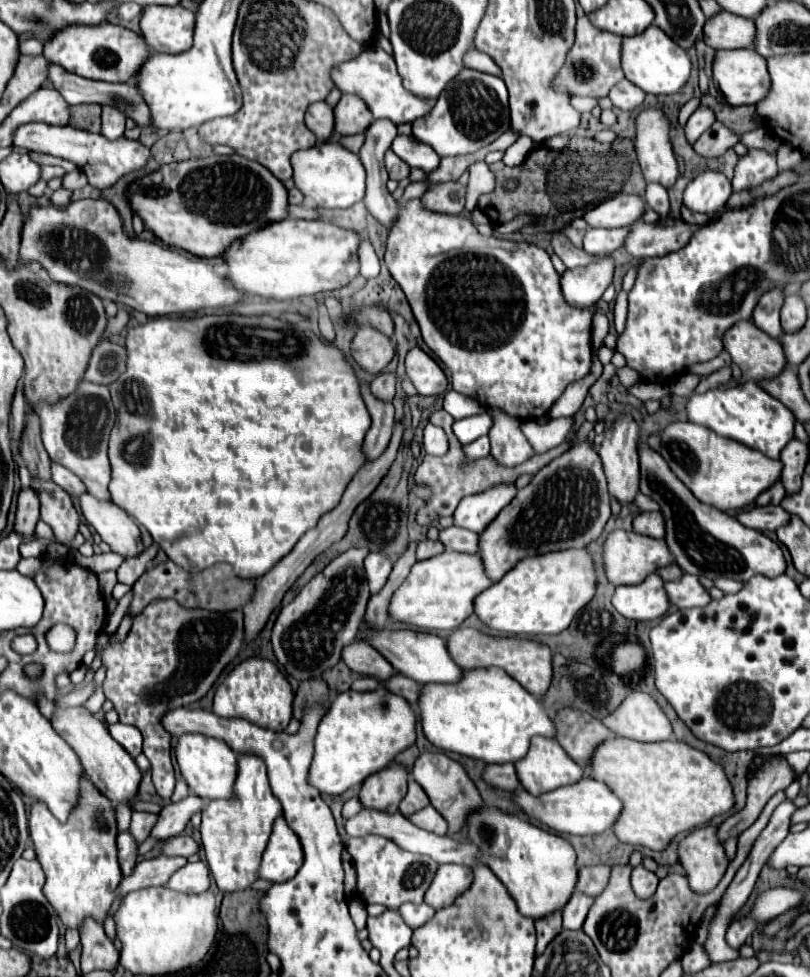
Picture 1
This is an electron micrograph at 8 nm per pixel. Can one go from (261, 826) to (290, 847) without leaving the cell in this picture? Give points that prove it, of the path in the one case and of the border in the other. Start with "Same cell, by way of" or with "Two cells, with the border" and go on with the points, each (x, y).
Two cells, with the border (258, 878), (260, 860), (272, 835), (273, 823), (282, 814)

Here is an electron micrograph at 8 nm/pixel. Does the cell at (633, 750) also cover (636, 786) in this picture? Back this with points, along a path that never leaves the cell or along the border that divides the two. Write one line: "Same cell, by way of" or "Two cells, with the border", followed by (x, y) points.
Same cell, by way of (640, 769)

